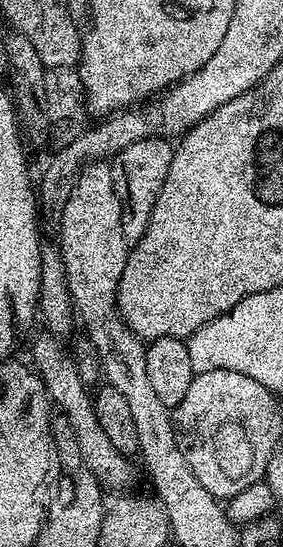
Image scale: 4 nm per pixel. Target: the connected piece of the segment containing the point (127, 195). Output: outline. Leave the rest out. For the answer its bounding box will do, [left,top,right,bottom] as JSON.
[114,138,174,247]

